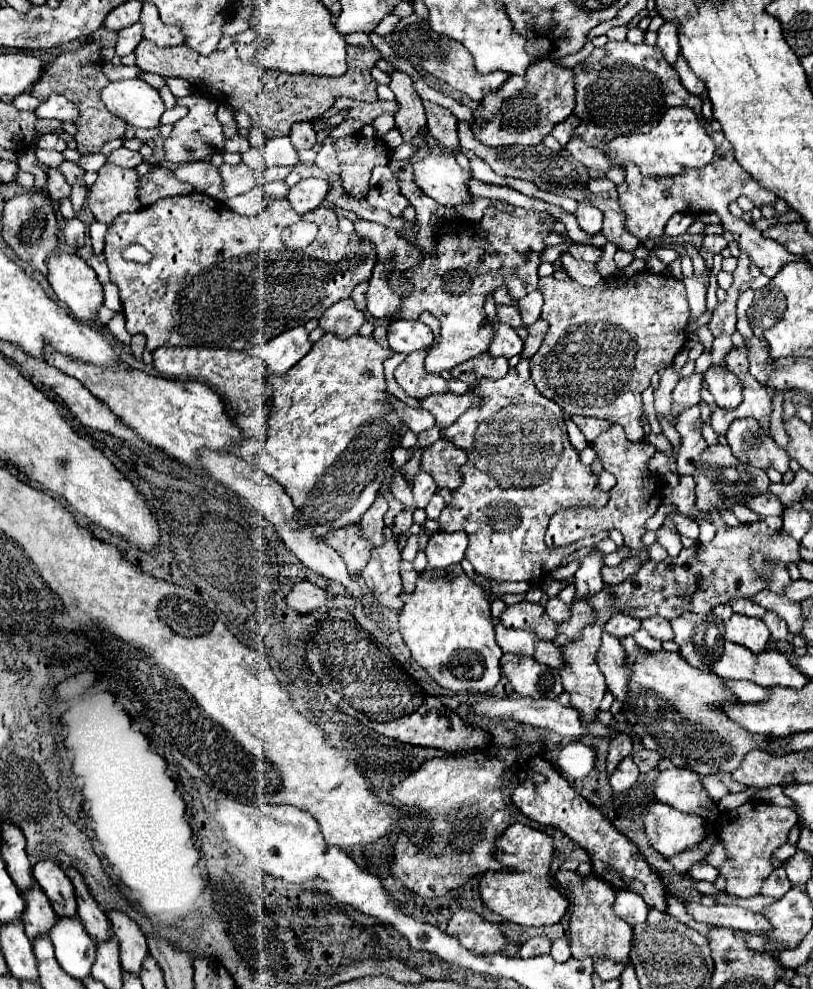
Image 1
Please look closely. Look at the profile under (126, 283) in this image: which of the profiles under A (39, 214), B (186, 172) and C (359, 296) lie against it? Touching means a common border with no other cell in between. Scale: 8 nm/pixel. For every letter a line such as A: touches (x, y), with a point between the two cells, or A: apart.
A: apart
B: touches (209, 196)
C: touches (356, 286)

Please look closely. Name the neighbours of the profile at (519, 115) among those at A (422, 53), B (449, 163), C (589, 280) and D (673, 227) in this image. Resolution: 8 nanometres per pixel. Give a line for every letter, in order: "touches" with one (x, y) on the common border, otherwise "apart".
A: touches (495, 91)
B: apart
C: apart
D: apart

